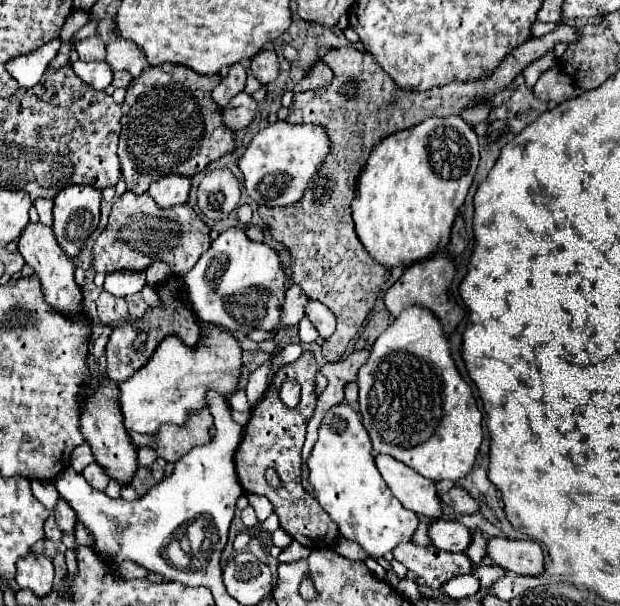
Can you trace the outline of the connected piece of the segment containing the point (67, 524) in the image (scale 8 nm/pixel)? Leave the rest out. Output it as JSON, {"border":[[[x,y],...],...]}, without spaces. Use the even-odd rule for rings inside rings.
{"border":[[[59,499],[57,507],[55,507],[55,521],[61,529],[61,533],[73,533],[75,531],[75,511],[71,511],[71,507],[67,507],[67,503],[63,503],[63,499]]]}

